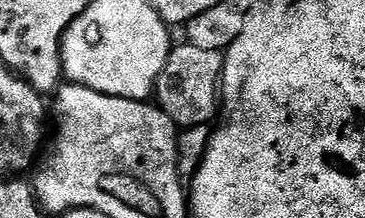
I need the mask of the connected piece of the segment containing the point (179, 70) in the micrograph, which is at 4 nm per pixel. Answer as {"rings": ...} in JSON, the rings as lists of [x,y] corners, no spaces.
{"rings":[[[188,44],[174,45],[169,51],[169,59],[157,81],[156,105],[181,128],[212,123],[213,113],[215,118],[219,110],[221,69],[224,66],[225,56],[222,51],[204,50]]]}

